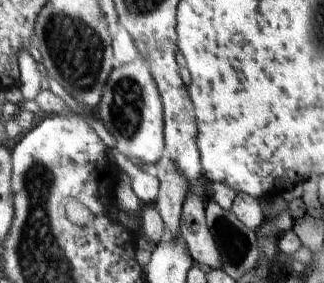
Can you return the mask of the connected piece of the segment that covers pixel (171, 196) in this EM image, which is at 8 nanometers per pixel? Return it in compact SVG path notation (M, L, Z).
M166 155L152 166L153 174L159 180L159 195L153 206L161 216L167 236L177 239L180 235L181 211L186 194L191 187L177 165Z

